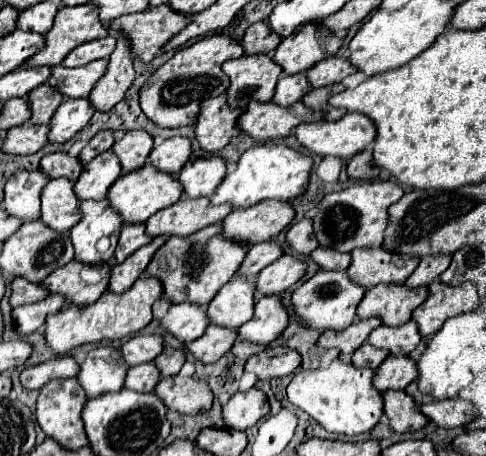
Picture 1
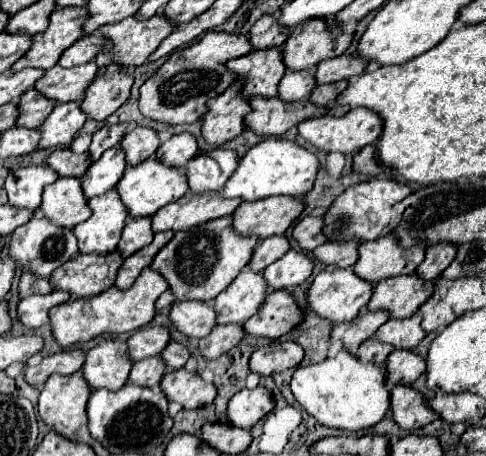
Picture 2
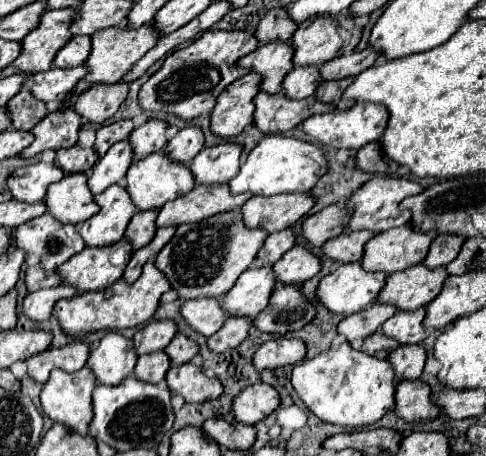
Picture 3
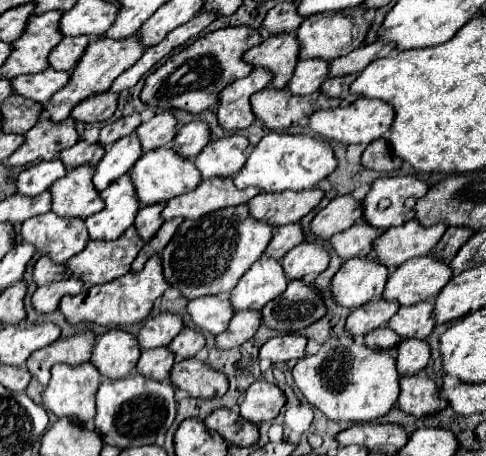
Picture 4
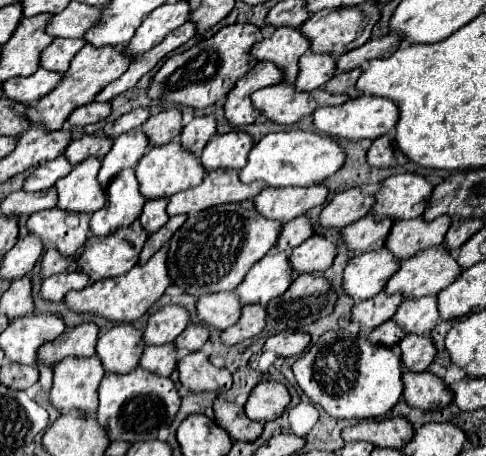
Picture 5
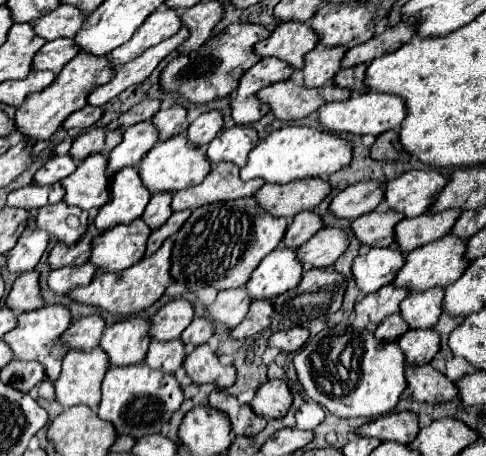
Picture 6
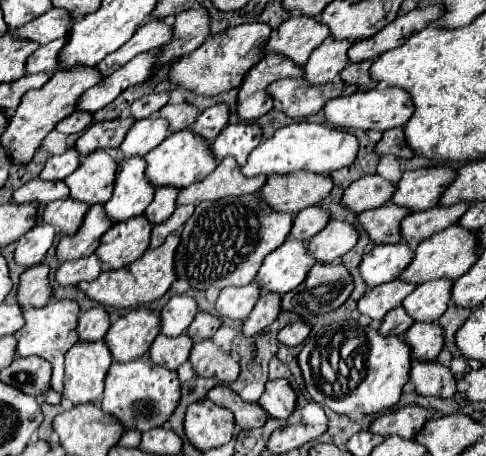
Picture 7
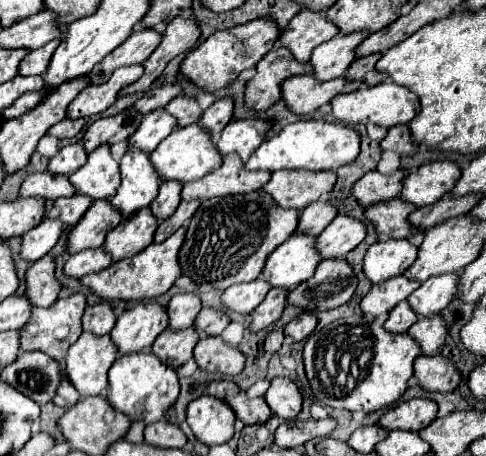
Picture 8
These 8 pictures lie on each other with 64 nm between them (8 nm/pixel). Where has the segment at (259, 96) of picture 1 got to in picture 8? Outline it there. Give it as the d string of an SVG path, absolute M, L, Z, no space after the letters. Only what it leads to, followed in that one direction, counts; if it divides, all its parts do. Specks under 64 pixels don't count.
M302 10L288 22L288 28L280 32L276 46L288 48L296 60L308 62L312 50L336 34L338 30L324 18L324 14Z

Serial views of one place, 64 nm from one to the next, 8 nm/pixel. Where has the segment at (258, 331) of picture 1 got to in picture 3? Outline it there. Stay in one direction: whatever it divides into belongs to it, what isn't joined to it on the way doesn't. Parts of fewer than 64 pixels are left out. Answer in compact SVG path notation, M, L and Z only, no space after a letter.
M280 284L272 292L268 306L252 320L252 326L260 332L284 336L292 330L304 328L314 318L314 314L316 310L300 294L300 286Z

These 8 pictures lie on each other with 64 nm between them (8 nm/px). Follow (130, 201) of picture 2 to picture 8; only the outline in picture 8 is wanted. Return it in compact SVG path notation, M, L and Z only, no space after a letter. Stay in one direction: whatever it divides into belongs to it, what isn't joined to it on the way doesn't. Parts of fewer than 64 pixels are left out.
M192 124L192 126L176 128L154 152L150 152L150 162L152 162L156 174L160 176L162 182L176 180L176 182L188 184L188 182L200 180L206 174L210 174L212 170L220 168L222 156L218 154L218 150L216 150L210 134L204 132L198 124Z

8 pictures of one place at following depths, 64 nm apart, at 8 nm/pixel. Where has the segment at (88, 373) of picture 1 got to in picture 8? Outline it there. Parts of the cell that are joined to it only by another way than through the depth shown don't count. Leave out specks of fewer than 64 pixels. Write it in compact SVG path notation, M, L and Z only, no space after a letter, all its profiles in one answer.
M140 302L118 316L110 338L116 344L118 354L142 352L146 346L150 348L154 344L156 336L166 330L166 326L168 314L162 306L152 302Z

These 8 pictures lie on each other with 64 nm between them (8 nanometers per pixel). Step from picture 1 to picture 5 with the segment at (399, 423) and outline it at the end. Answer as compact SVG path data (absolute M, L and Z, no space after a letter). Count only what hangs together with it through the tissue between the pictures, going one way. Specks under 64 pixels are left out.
M404 372L404 402L412 408L420 408L424 412L444 408L452 400L452 392L446 388L446 384L430 374L430 372Z

